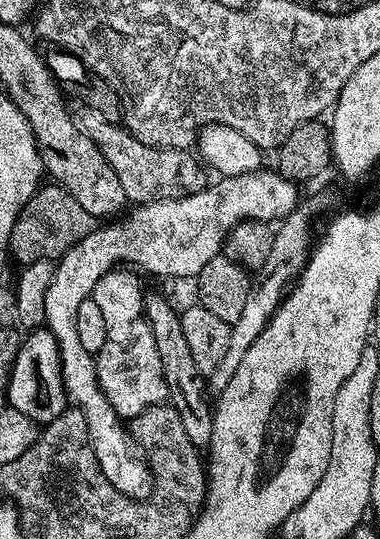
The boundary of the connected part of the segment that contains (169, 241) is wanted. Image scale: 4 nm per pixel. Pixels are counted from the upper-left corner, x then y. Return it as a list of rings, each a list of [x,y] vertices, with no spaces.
[[[258,170],[237,177],[224,176],[216,179],[216,184],[200,192],[199,189],[192,190],[185,197],[140,203],[122,218],[104,223],[107,224],[104,228],[103,225],[96,226],[92,232],[85,234],[85,238],[81,238],[81,242],[60,256],[55,264],[49,290],[45,290],[44,321],[53,338],[57,338],[63,391],[70,407],[78,408],[85,418],[87,433],[105,478],[120,494],[130,496],[132,500],[142,501],[150,497],[153,477],[142,448],[101,390],[94,355],[87,352],[85,346],[81,346],[81,338],[77,338],[77,306],[89,299],[95,283],[112,271],[118,260],[124,260],[127,263],[124,265],[136,269],[144,268],[151,276],[195,278],[201,270],[205,270],[205,262],[213,262],[213,258],[222,253],[228,231],[240,221],[282,221],[300,203],[301,195],[295,189],[298,188],[296,181],[286,180],[278,170],[265,171]]]

